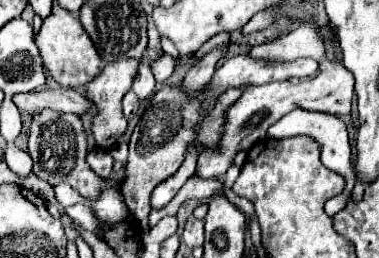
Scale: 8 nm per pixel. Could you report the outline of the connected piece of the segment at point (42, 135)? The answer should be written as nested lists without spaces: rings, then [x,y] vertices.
[[[43,110],[41,114],[33,116],[31,124],[31,136],[29,136],[29,156],[33,158],[33,174],[51,186],[59,182],[67,182],[73,190],[77,190],[83,198],[97,200],[99,194],[107,188],[121,190],[119,180],[101,178],[97,176],[85,162],[87,156],[87,144],[85,144],[85,132],[81,118],[75,114],[61,114],[53,110]]]

